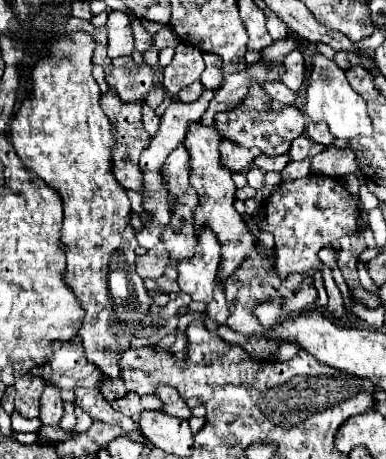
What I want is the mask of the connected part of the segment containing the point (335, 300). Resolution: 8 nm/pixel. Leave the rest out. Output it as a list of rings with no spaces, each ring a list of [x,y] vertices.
[[[323,264],[323,278],[325,278],[327,294],[329,294],[329,304],[327,304],[327,308],[329,308],[335,316],[341,316],[343,310],[345,310],[343,298],[341,298],[341,292],[339,292],[335,280],[333,280],[333,270],[331,270],[327,264]]]

